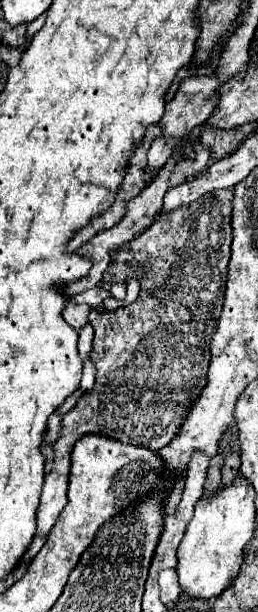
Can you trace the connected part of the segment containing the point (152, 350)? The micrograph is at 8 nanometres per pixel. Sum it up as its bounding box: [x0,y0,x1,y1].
[35,189,233,537]

